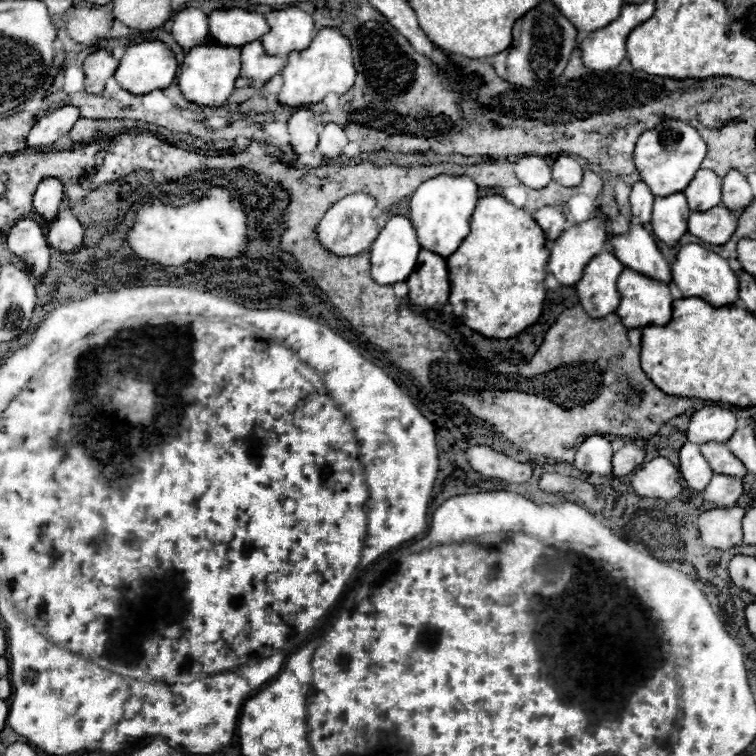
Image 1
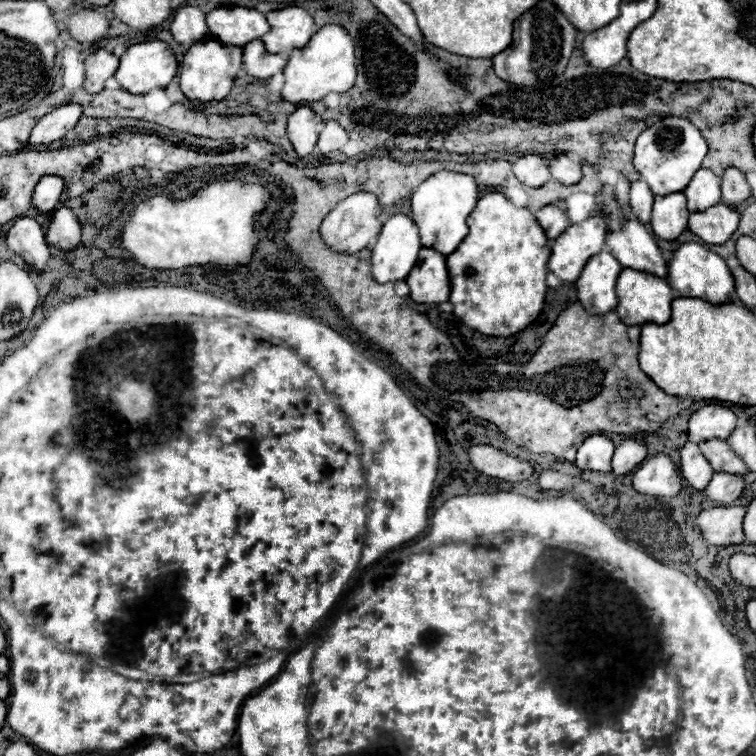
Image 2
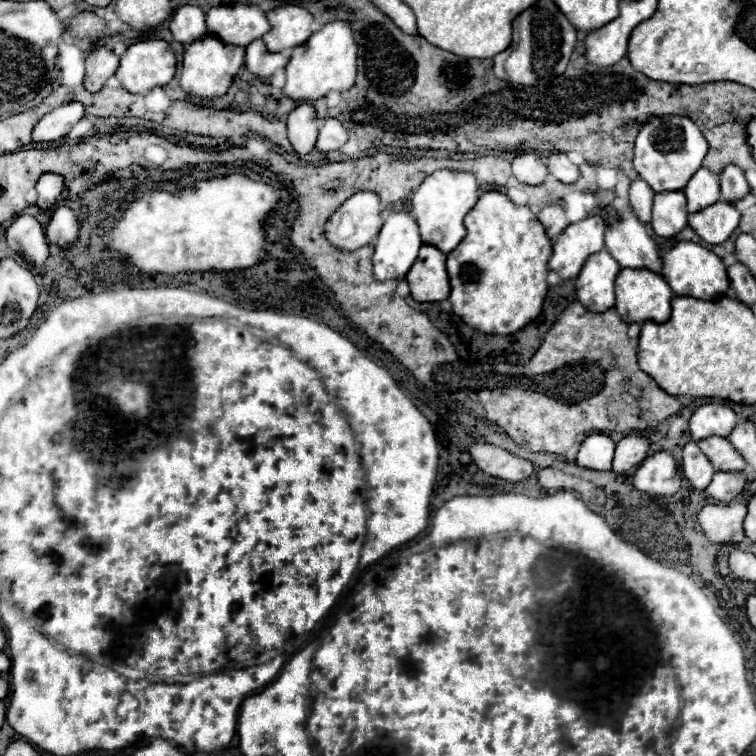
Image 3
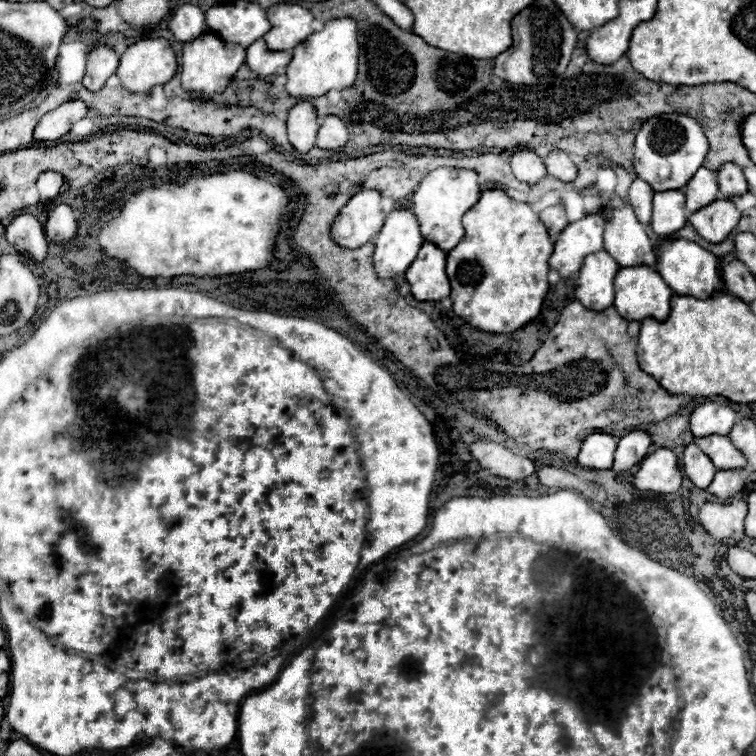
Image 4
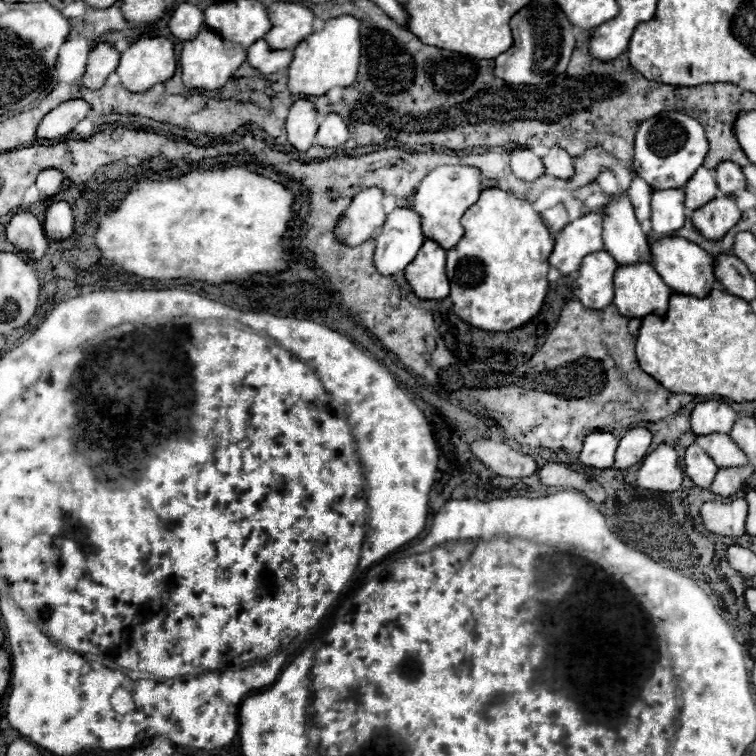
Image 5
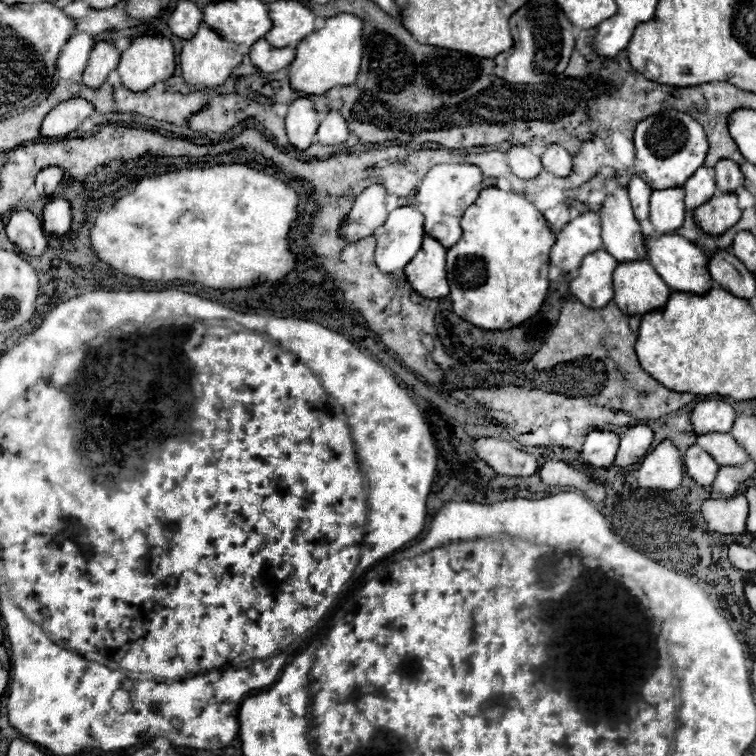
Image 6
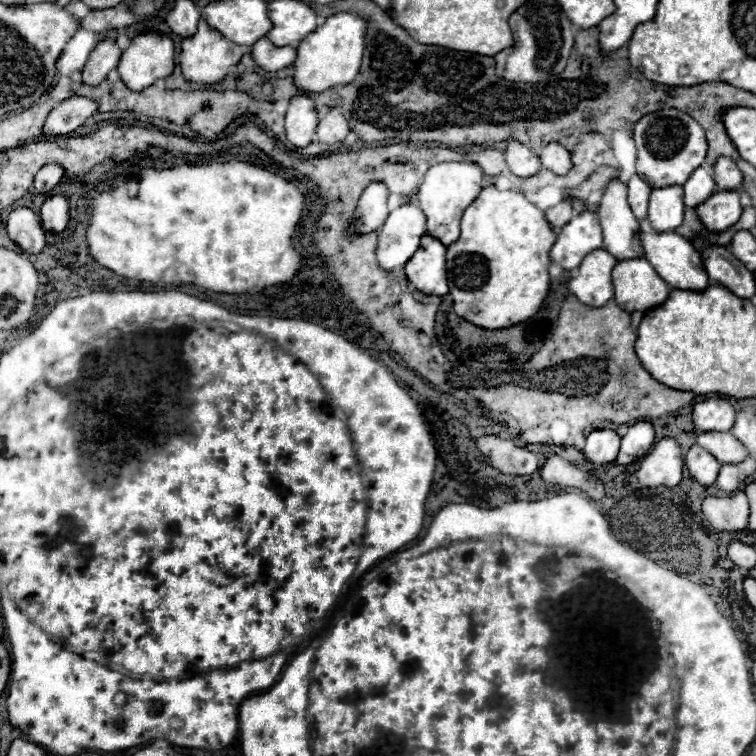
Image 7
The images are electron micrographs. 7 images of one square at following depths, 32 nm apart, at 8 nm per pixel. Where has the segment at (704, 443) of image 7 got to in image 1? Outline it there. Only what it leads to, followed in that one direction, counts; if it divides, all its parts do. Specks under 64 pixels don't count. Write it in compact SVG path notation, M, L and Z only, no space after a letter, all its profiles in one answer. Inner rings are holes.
M708 442L700 446L704 458L708 460L710 468L714 474L724 474L724 476L732 476L742 480L746 476L746 468L744 464L730 454L730 450L726 448L726 444L718 444L718 442Z

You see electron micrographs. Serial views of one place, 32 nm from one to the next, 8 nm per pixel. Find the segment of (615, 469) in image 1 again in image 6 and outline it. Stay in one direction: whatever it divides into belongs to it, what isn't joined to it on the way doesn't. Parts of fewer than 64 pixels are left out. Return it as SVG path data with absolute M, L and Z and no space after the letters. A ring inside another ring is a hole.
M638 424L638 426L628 428L628 432L620 438L614 466L628 468L628 466L636 464L638 460L642 460L648 452L652 440L654 440L654 432L648 426Z

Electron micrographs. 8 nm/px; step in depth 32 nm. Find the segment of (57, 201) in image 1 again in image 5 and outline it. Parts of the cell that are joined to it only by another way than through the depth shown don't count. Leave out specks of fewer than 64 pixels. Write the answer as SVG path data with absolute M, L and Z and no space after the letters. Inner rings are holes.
M46 170L46 172L40 172L38 178L36 178L36 188L40 192L40 198L42 200L50 200L58 194L60 186L62 186L62 172L58 170Z

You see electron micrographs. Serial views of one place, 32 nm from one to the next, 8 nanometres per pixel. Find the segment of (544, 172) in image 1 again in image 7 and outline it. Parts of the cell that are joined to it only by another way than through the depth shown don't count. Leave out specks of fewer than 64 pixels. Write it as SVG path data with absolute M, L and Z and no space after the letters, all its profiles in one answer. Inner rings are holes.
M508 140L508 148L506 148L504 156L506 156L508 168L518 178L530 178L536 172L540 172L540 168L542 168L540 158L530 148L520 144L518 140Z

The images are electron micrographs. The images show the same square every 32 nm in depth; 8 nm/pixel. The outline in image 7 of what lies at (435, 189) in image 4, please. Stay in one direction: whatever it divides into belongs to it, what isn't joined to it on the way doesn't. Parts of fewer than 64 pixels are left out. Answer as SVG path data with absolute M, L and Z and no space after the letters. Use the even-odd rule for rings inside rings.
M442 162L432 166L416 192L418 208L426 216L426 234L438 238L446 246L454 244L460 236L460 218L464 210L478 198L482 190L482 178L482 168L472 162Z

